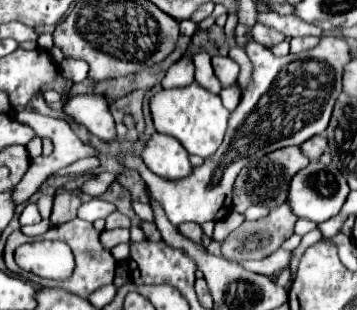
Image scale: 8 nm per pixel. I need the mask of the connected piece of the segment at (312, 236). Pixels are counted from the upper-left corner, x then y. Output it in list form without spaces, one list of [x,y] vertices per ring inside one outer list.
[[[316,227],[314,230],[308,232],[306,235],[303,236],[300,245],[294,250],[294,256],[290,263],[291,276],[288,285],[285,288],[287,294],[291,288],[294,278],[296,277],[296,270],[298,268],[300,257],[310,246],[312,246],[312,244],[315,244],[321,238],[321,232],[318,227]]]

